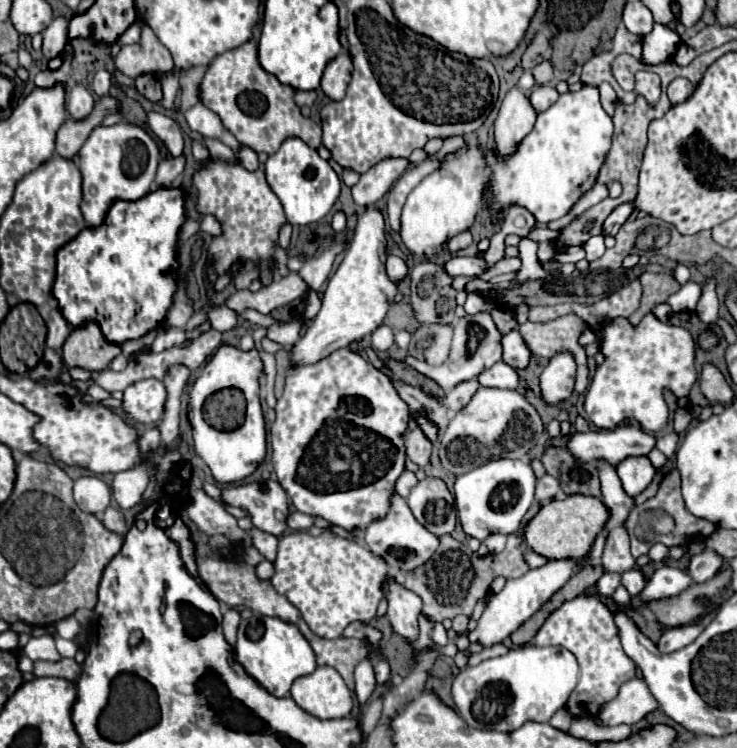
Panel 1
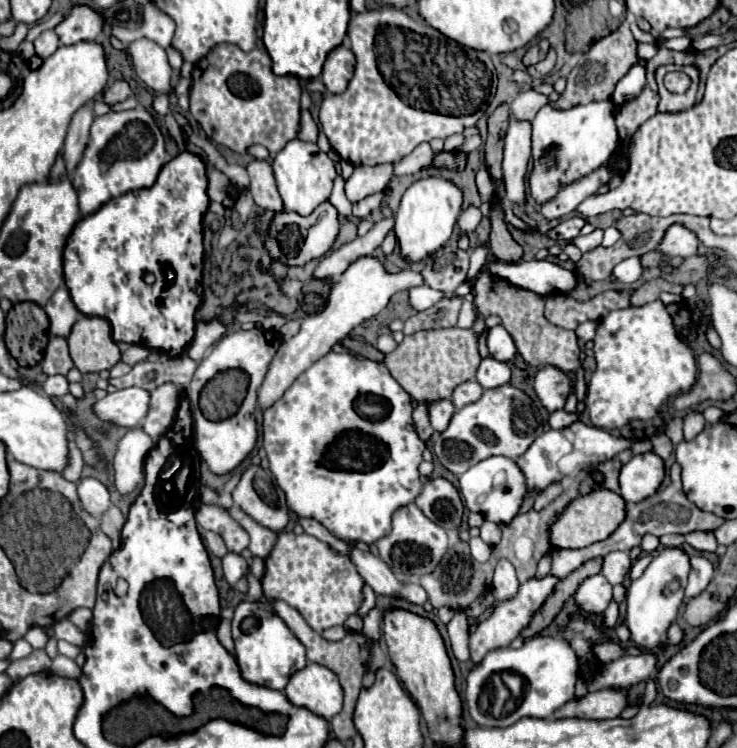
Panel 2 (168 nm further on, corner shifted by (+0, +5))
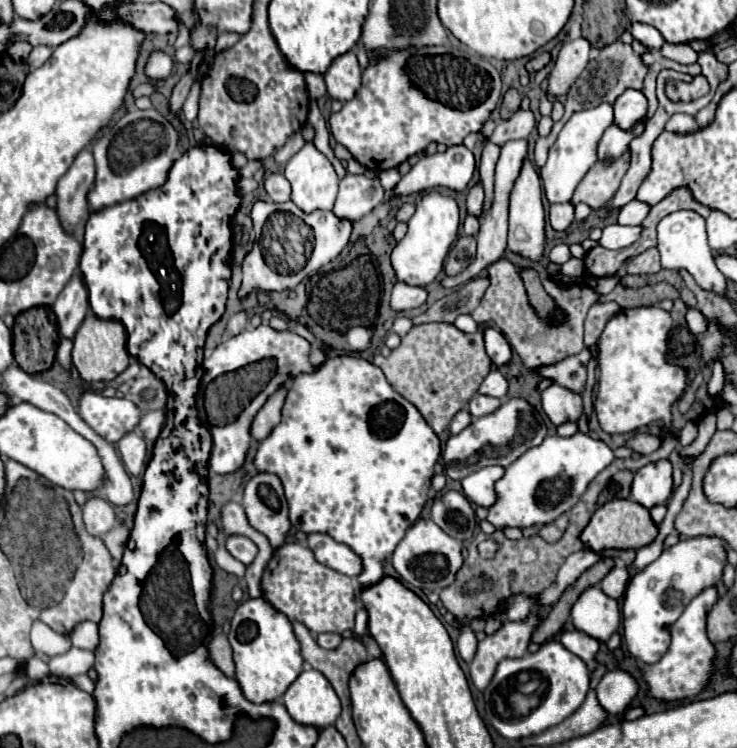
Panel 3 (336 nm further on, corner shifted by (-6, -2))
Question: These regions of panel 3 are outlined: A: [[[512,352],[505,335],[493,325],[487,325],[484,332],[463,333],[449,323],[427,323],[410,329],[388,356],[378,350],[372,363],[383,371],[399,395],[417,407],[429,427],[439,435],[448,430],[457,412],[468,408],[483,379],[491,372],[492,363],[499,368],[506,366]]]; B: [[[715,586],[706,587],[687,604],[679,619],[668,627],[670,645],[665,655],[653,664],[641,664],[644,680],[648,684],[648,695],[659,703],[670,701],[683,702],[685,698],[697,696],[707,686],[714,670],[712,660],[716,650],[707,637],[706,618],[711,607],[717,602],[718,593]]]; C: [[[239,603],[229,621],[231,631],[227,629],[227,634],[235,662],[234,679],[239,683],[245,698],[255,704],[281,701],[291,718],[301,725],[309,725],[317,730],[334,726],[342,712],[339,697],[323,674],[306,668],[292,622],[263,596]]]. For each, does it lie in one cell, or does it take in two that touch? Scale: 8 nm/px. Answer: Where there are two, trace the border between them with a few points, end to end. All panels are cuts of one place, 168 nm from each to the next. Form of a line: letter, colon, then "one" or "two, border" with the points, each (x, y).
A: two, border (484, 332), (485, 352), (492, 362)
B: one
C: two, border (306, 668), (288, 686), (282, 694), (281, 700)

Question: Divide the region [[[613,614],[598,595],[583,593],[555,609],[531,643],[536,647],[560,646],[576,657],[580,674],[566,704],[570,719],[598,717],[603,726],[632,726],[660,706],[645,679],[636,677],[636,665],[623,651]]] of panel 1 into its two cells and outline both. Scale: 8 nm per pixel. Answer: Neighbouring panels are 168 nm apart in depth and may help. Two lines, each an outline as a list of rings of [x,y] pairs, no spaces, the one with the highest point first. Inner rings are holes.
[[[583,593],[555,609],[532,639],[536,647],[568,649],[578,661],[579,680],[566,704],[570,719],[598,717],[601,707],[617,697],[621,685],[636,676],[636,665],[623,651],[613,614],[598,595]]]
[[[635,676],[621,685],[615,699],[601,707],[598,718],[607,727],[632,726],[659,709],[659,702],[651,694],[645,679]]]

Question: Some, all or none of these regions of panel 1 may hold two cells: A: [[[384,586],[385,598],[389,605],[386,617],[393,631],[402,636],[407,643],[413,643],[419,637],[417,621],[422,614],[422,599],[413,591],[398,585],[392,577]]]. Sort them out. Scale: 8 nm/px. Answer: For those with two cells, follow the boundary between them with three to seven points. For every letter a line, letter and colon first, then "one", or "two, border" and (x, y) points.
A: one

